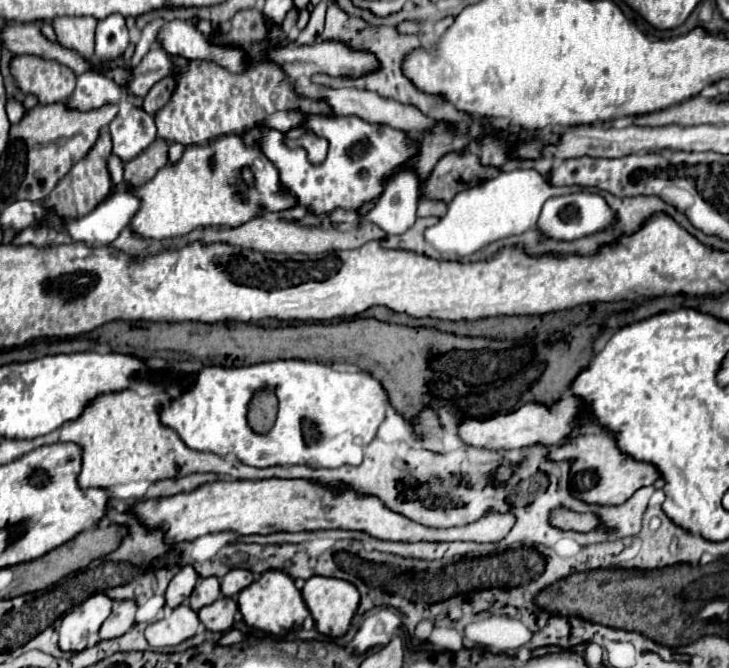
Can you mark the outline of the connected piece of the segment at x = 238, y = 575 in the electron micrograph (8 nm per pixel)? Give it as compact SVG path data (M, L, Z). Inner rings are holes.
M231 570L225 578L221 578L221 592L223 596L235 596L243 588L247 588L253 582L253 574L249 570Z

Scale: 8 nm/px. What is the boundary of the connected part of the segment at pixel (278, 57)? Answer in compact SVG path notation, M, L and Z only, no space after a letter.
M317 38L317 46L293 46L293 48L287 46L281 50L271 50L269 58L273 62L277 62L285 70L285 74L291 76L293 80L297 80L301 74L305 74L305 76L313 76L313 74L363 76L367 72L373 72L379 66L377 58L369 52L357 52L341 42L329 42L329 40L321 40L321 38Z

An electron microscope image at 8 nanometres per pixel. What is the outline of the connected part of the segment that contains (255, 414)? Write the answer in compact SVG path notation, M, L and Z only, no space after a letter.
M261 390L255 394L249 406L249 426L255 432L267 432L277 416L277 398L271 390Z

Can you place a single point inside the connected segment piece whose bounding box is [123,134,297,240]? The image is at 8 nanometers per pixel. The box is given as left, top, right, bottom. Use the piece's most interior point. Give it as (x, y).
(204, 188)

